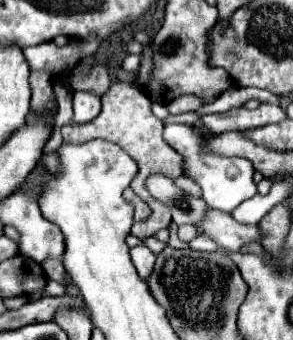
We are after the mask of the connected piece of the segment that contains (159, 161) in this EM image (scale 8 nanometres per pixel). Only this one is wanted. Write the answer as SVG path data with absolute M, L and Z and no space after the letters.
M114 83L110 87L110 91L104 93L102 113L94 121L84 123L84 125L64 125L62 127L64 143L86 143L90 139L106 139L106 141L120 145L138 163L138 173L132 179L130 189L134 193L140 193L140 199L144 199L152 209L152 215L147 220L134 222L131 227L130 233L140 239L152 236L156 231L160 231L172 223L168 207L164 203L152 199L150 193L146 191L146 185L144 185L146 177L152 173L164 173L172 179L184 175L184 159L170 145L166 145L166 141L162 139L162 129L164 129L162 121L156 119L150 109L150 99L138 87L132 87L130 83Z

